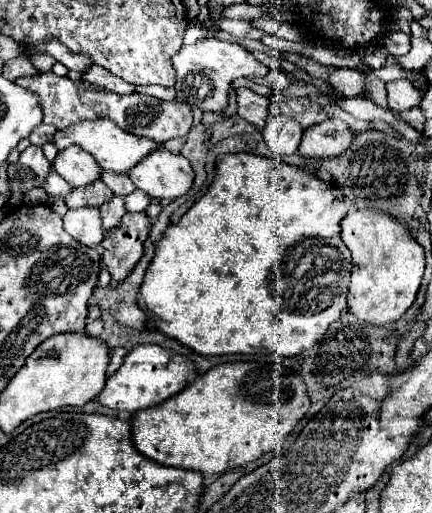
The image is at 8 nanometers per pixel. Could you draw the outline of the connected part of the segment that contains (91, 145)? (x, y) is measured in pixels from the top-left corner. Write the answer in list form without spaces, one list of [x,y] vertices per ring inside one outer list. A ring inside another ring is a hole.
[[[107,118],[85,120],[85,122],[79,122],[79,124],[67,128],[67,130],[59,130],[53,136],[53,142],[55,142],[57,150],[63,150],[63,148],[67,148],[71,144],[77,144],[83,150],[87,150],[89,154],[93,154],[103,170],[111,170],[111,172],[117,172],[117,174],[127,174],[135,164],[139,164],[145,158],[145,154],[151,154],[153,150],[159,148],[157,142],[127,134],[125,130],[121,130],[115,122],[111,122]]]

